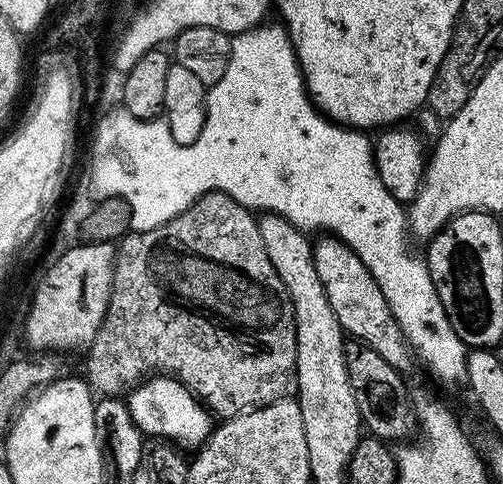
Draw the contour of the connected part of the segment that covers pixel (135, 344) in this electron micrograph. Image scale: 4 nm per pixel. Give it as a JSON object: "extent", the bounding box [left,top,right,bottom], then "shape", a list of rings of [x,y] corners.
{"extent":[84,191,298,421],"shape":[[[209,191],[207,195],[201,195],[188,209],[184,209],[184,213],[172,217],[172,221],[151,231],[131,230],[121,236],[114,257],[114,280],[110,286],[110,300],[106,316],[96,337],[85,352],[84,358],[86,358],[84,378],[99,396],[121,396],[131,390],[135,381],[151,373],[165,373],[180,380],[193,395],[202,400],[203,407],[210,412],[211,416],[222,421],[234,419],[237,415],[242,415],[255,407],[263,407],[281,399],[291,398],[298,389],[298,378],[294,372],[296,369],[294,310],[288,293],[284,289],[284,281],[280,281],[276,269],[272,269],[272,261],[268,261],[268,252],[264,250],[264,241],[260,237],[258,219],[252,214],[250,208],[242,207],[223,191]]]}

